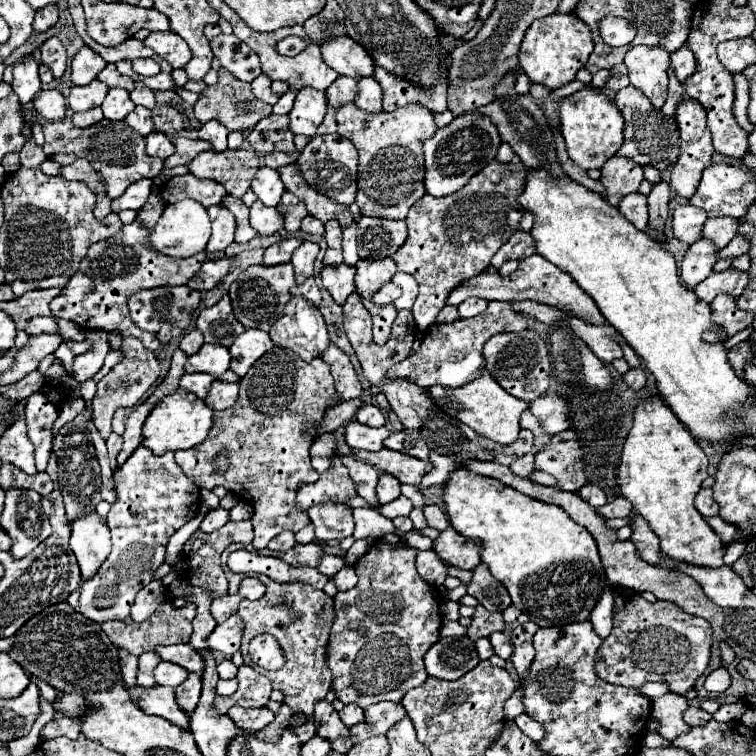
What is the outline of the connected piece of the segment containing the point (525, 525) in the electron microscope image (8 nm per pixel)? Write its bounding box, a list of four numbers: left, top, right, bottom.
[442,469,606,627]

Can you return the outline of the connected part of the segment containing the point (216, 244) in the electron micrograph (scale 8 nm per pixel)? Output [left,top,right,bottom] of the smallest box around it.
[206,207,234,251]

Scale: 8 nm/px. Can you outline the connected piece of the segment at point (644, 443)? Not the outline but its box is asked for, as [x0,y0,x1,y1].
[616,395,724,567]

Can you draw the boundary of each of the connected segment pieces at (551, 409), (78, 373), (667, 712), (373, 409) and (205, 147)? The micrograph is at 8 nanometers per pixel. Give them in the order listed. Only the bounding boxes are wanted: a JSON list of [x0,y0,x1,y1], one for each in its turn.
[[530,395,570,435],[72,330,110,381],[652,693,690,741],[356,403,386,427],[164,137,212,169]]

